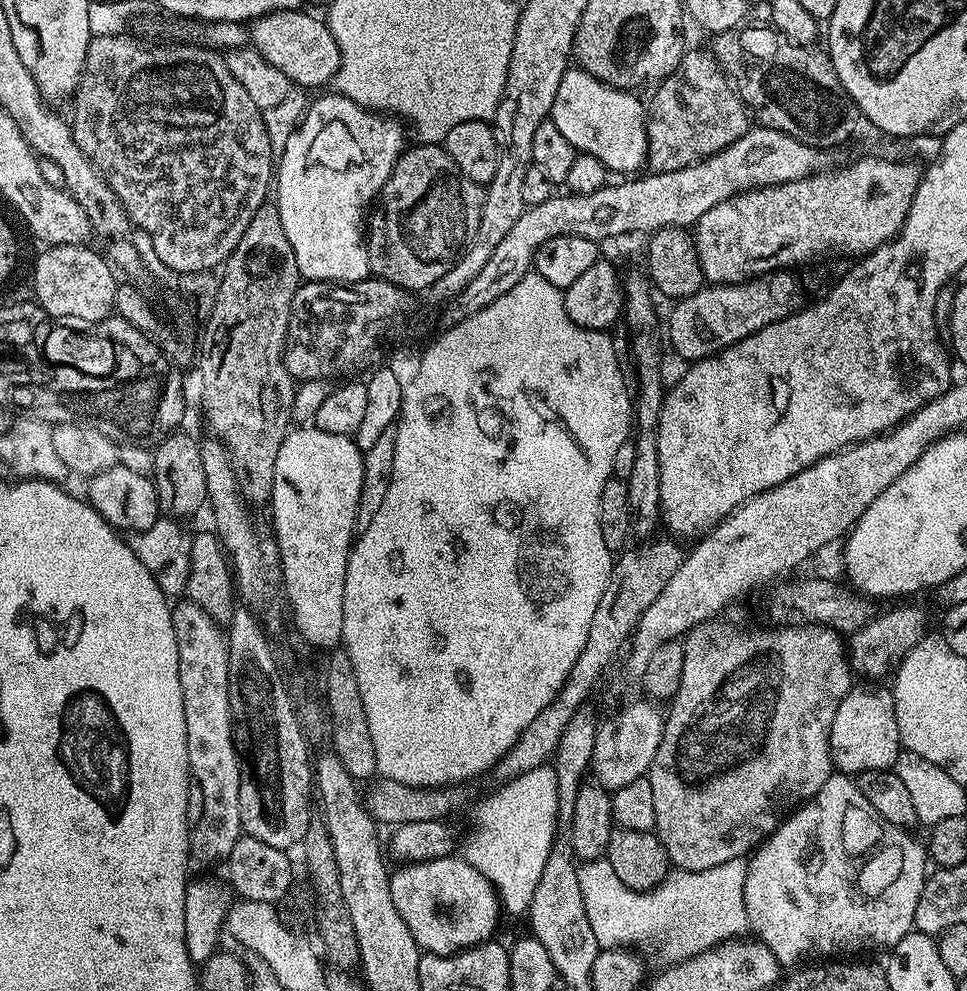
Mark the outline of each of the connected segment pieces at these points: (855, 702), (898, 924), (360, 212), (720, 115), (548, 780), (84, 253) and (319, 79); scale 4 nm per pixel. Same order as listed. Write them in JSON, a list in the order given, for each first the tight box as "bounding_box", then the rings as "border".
[{"bounding_box":[830,687,902,774],"border":[[[853,687],[852,691],[846,694],[846,698],[842,698],[838,714],[834,714],[830,730],[830,746],[833,765],[841,773],[859,774],[866,770],[892,768],[902,751],[902,745],[891,687]]]},{"bounding_box":[744,774,930,966],"border":[[[833,774],[830,779],[822,786],[822,790],[818,790],[818,794],[810,800],[804,801],[787,820],[783,822],[776,828],[776,831],[760,845],[759,848],[755,849],[751,853],[750,859],[748,860],[748,873],[746,874],[746,882],[744,883],[744,901],[746,902],[746,914],[748,915],[748,927],[750,929],[751,935],[755,939],[759,940],[760,943],[764,944],[769,950],[771,950],[774,955],[776,955],[777,960],[780,961],[781,965],[788,966],[792,964],[795,960],[800,960],[803,956],[808,956],[813,952],[816,956],[828,956],[824,958],[836,958],[839,952],[872,952],[875,948],[884,948],[884,950],[892,949],[896,943],[908,932],[913,931],[914,928],[914,910],[918,906],[918,898],[922,894],[924,889],[924,881],[926,879],[926,871],[924,872],[924,867],[929,867],[930,861],[926,855],[926,848],[923,843],[920,844],[918,841],[912,837],[913,833],[911,831],[894,826],[890,822],[886,822],[881,818],[881,816],[876,815],[875,812],[871,810],[866,810],[866,805],[864,803],[864,795],[858,791],[855,783],[847,775],[844,774]]]},{"bounding_box":[274,95,405,284],"border":[[[331,95],[320,96],[317,100],[315,97],[309,103],[308,111],[294,134],[290,134],[283,152],[279,153],[278,167],[274,172],[274,203],[281,215],[282,228],[293,247],[298,270],[305,281],[357,284],[370,276],[366,217],[379,197],[386,178],[390,178],[398,158],[404,153],[405,125],[395,115],[373,112],[350,98]]]},{"bounding_box":[646,51,750,172],"border":[[[685,51],[676,69],[661,80],[646,112],[647,167],[652,172],[686,168],[738,142],[748,133],[750,113],[711,51]]]},{"bounding_box":[463,767,558,917],"border":[[[555,767],[535,768],[499,785],[476,808],[476,829],[464,844],[463,859],[496,888],[505,913],[523,917],[542,878],[542,870],[556,841],[558,778]]]},{"bounding_box":[32,244,118,326],"border":[[[53,244],[43,250],[32,272],[36,283],[35,303],[60,322],[85,320],[85,325],[96,326],[107,321],[116,306],[118,279],[113,265],[101,253],[100,257],[92,246],[83,244]]]},{"bounding_box":[250,11,340,90],"border":[[[304,11],[267,12],[264,16],[257,16],[250,24],[250,44],[258,54],[262,54],[262,58],[266,58],[266,62],[270,62],[270,66],[278,66],[278,70],[282,70],[282,74],[286,74],[286,78],[291,80],[293,85],[313,90],[312,88],[320,88],[323,84],[331,85],[335,81],[340,69],[340,51],[327,23],[321,17],[319,20]]]}]

